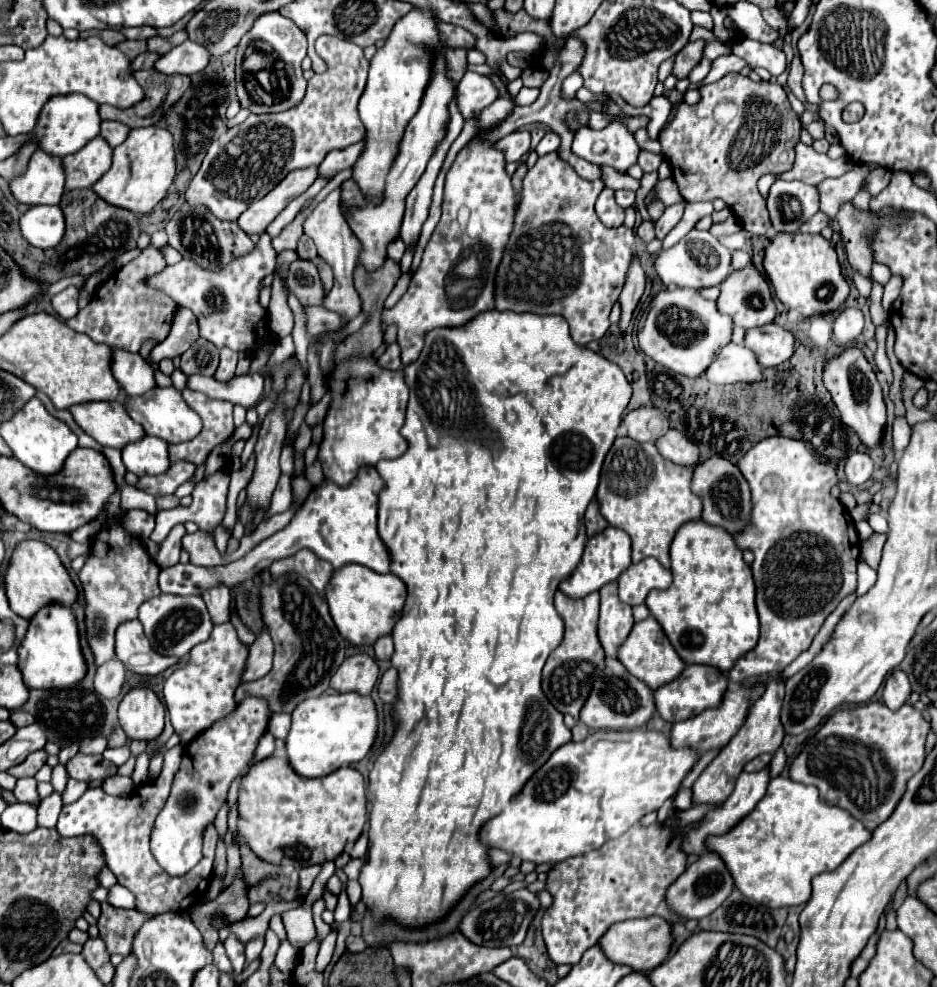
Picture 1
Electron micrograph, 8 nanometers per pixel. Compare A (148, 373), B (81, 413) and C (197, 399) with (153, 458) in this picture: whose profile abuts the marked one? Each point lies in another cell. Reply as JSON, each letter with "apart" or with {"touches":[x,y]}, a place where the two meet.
{"A":"apart","B":{"touches":[132,442]},"C":{"touches":[169,454]}}

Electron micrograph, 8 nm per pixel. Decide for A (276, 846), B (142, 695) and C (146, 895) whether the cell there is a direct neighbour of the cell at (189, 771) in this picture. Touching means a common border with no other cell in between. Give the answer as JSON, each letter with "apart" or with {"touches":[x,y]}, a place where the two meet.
{"A":{"touches":[245,768]},"B":"apart","C":{"touches":[154,822]}}

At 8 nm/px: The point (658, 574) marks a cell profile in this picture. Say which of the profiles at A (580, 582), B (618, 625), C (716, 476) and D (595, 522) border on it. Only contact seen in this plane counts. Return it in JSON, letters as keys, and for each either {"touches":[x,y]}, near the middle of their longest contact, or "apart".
{"A":{"touches":[623,571]},"B":{"touches":[619,597]},"C":"apart","D":"apart"}

